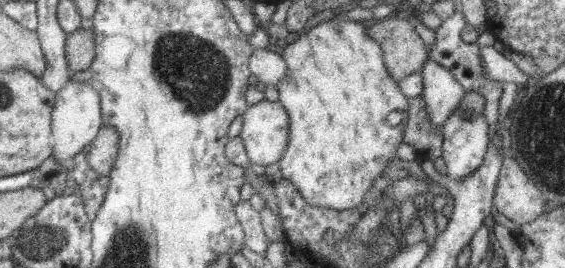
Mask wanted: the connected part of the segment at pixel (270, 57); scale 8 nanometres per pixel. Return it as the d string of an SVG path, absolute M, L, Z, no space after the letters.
M255 48L250 55L250 70L254 82L263 85L276 85L281 81L283 75L287 73L285 60L274 48Z

